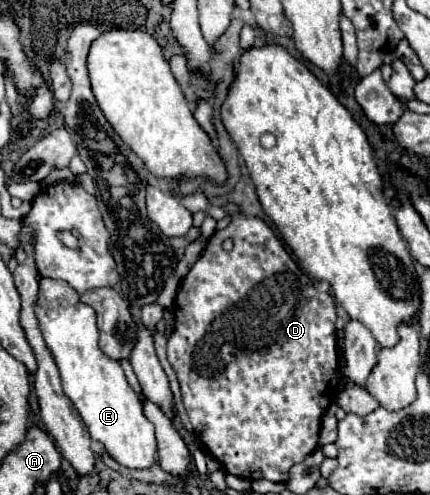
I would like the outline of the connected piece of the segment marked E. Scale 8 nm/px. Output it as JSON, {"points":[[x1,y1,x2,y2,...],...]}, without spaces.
{"points":[[41,278,35,304,35,318,47,348,59,368,63,390,79,410,93,440,103,442,105,450,127,468,149,468,157,458,157,440,153,424,143,414,133,388,127,384,119,362,109,360,99,348,97,314,79,300,79,294,65,280]]}

